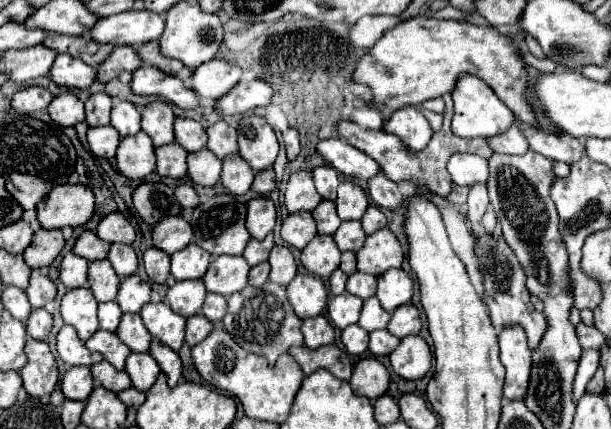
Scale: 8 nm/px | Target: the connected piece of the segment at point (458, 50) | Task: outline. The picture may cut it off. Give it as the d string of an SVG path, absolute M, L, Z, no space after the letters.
M425 16L401 20L397 26L383 32L383 36L361 56L353 72L353 82L369 86L373 92L371 108L375 108L383 122L387 122L389 116L399 108L421 104L451 92L461 74L473 74L481 78L521 122L537 126L533 110L525 102L523 94L527 78L519 48L511 38L499 34L497 28L489 24L437 20Z

